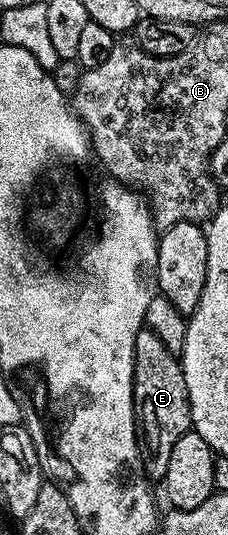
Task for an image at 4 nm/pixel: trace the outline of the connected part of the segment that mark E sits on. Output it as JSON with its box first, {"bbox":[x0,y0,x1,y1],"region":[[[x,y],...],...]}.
{"bbox":[132,328,192,483],"region":[[[147,328],[136,334],[132,402],[136,405],[136,425],[147,477],[153,483],[163,483],[166,464],[170,464],[170,452],[174,444],[178,444],[178,436],[192,429],[192,413],[181,361],[168,351],[162,340],[158,340],[155,332]]]}

